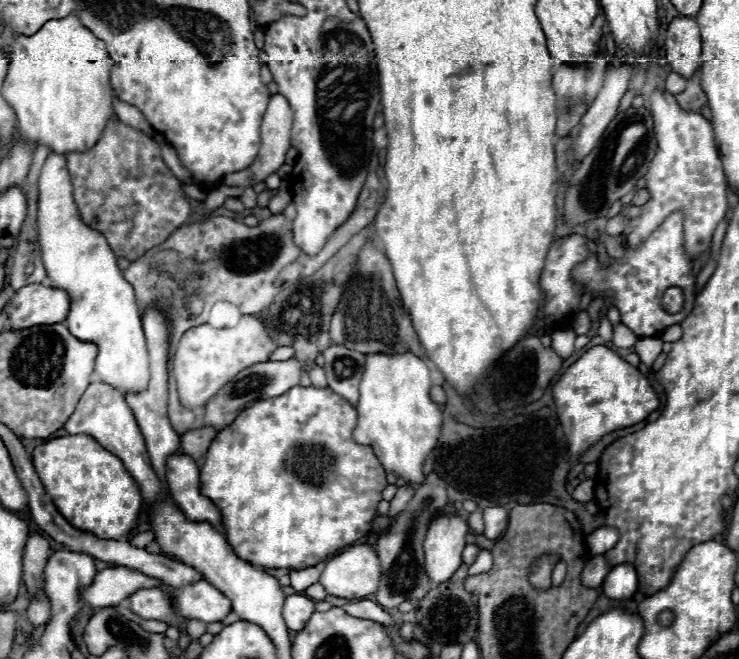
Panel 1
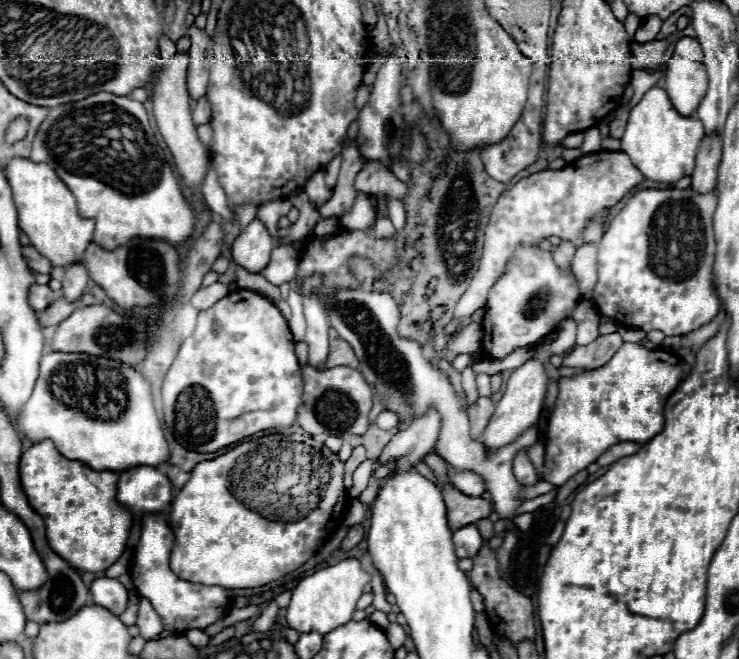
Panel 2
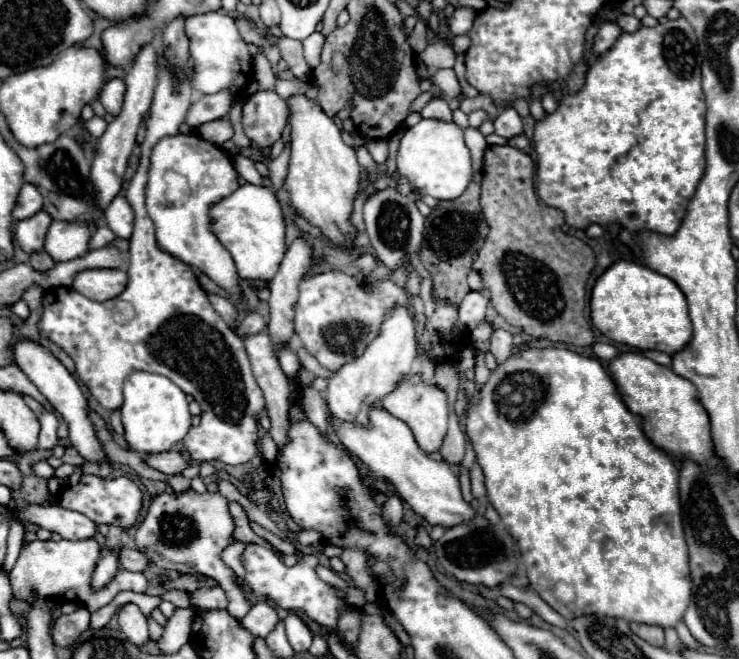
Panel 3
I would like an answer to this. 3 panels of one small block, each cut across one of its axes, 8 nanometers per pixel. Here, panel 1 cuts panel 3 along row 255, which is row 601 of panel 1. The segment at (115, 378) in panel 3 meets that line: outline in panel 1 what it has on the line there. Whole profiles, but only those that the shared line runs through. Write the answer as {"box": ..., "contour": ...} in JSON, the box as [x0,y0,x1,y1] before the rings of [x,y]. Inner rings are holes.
{"box":[128,588,178,624],"contour":[[[140,588],[128,598],[128,602],[130,610],[144,620],[160,620],[170,624],[178,618],[172,610],[170,596],[158,588]]]}

